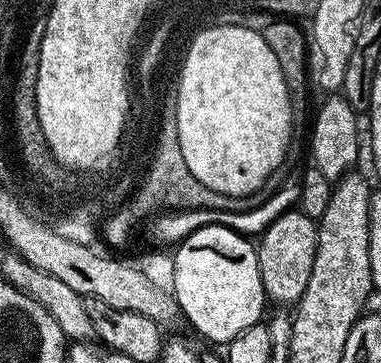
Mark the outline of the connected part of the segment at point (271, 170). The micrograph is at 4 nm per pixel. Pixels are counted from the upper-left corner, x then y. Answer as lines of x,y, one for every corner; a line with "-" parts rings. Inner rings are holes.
238,25
204,26
188,42
177,82
178,142
191,174
212,192
223,196
248,196
280,169
292,140
292,100
286,82
274,58
274,50
266,46
263,31
244,29

